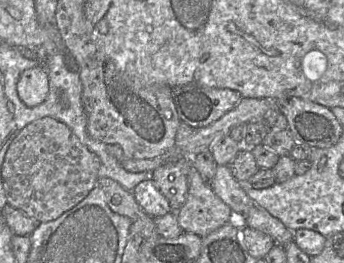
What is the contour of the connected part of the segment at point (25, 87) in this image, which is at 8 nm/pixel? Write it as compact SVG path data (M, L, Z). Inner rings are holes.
M35 66L22 72L17 82L17 93L27 107L35 107L48 96L49 77L43 66Z

